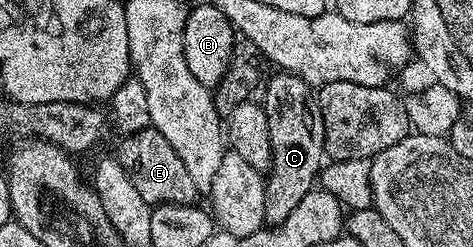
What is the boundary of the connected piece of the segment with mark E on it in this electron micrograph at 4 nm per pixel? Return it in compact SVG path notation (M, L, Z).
M147 128L135 134L125 135L118 146L116 157L118 162L128 172L132 184L136 184L136 192L144 196L144 200L151 207L160 206L163 202L193 206L199 201L200 188L192 180L188 168L184 168L184 160L176 156L176 148L160 136L160 132Z

